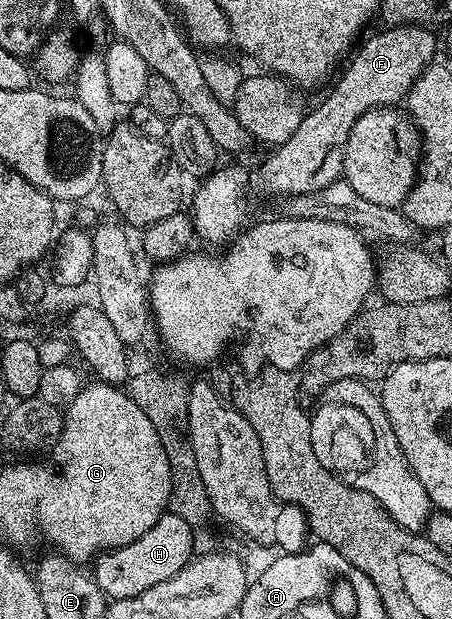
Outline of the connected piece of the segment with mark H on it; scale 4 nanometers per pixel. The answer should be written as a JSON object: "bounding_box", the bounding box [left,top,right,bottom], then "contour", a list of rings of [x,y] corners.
{"bounding_box":[91,513,195,600],"contour":[[[166,513],[139,537],[139,541],[131,541],[131,545],[117,547],[113,551],[98,554],[95,559],[97,568],[91,571],[97,580],[99,589],[110,600],[126,599],[127,597],[139,597],[147,593],[159,581],[167,581],[175,577],[175,573],[188,565],[190,559],[194,558],[193,538],[195,529],[182,517]]]}

